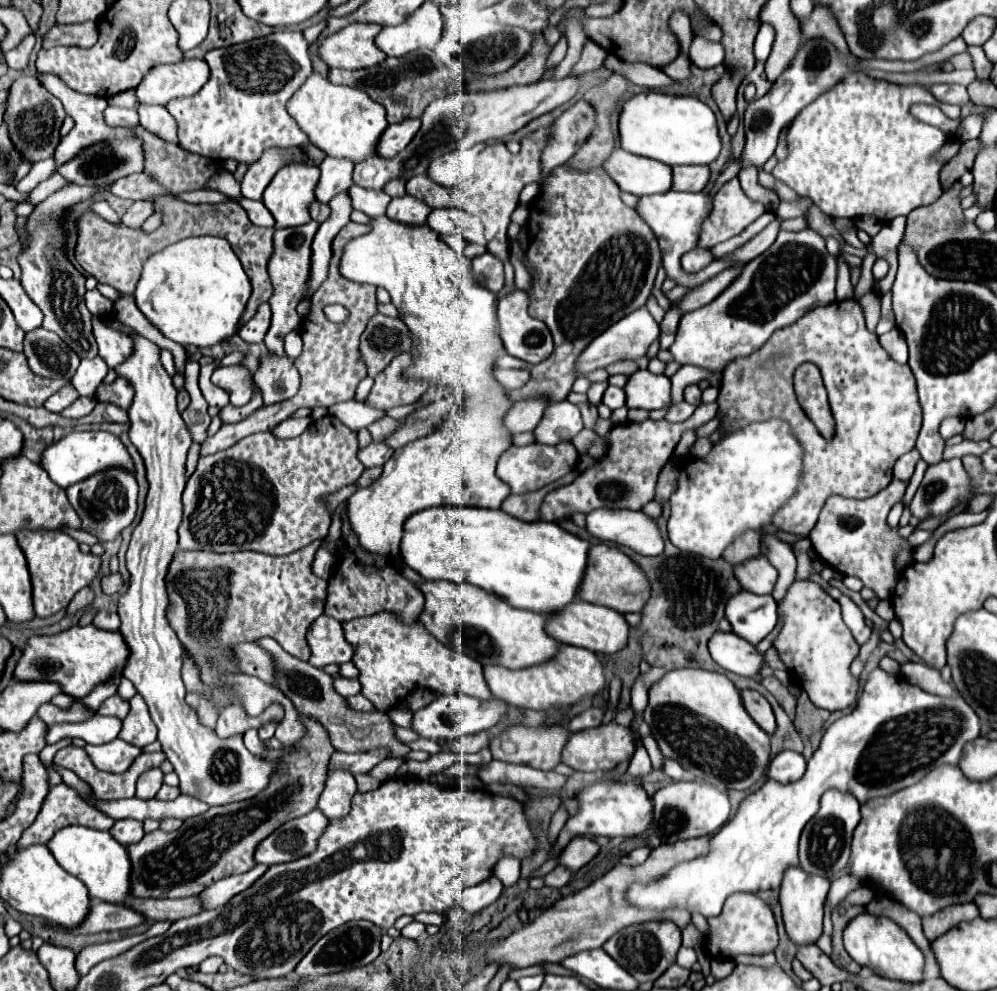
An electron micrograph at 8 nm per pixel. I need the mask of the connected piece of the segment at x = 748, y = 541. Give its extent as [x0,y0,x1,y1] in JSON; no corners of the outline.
[722,531,760,565]

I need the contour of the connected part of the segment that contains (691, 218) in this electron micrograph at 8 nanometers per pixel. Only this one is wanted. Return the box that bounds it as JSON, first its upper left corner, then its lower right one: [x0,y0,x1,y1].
[636,191,744,287]

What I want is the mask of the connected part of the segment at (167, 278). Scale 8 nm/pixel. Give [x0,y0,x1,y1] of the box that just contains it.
[136,237,250,347]

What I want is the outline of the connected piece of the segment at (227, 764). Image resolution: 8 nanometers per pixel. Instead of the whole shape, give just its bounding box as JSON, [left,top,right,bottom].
[116,335,280,805]

